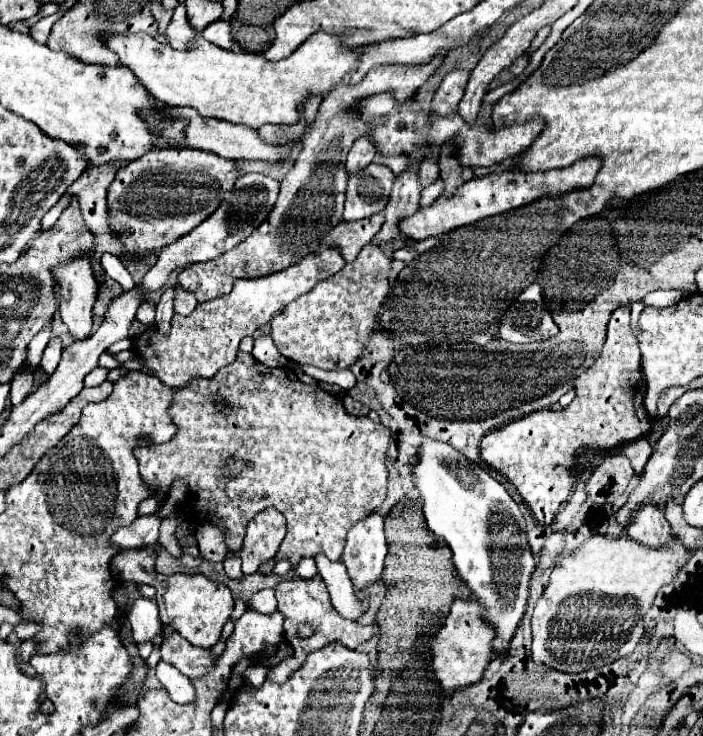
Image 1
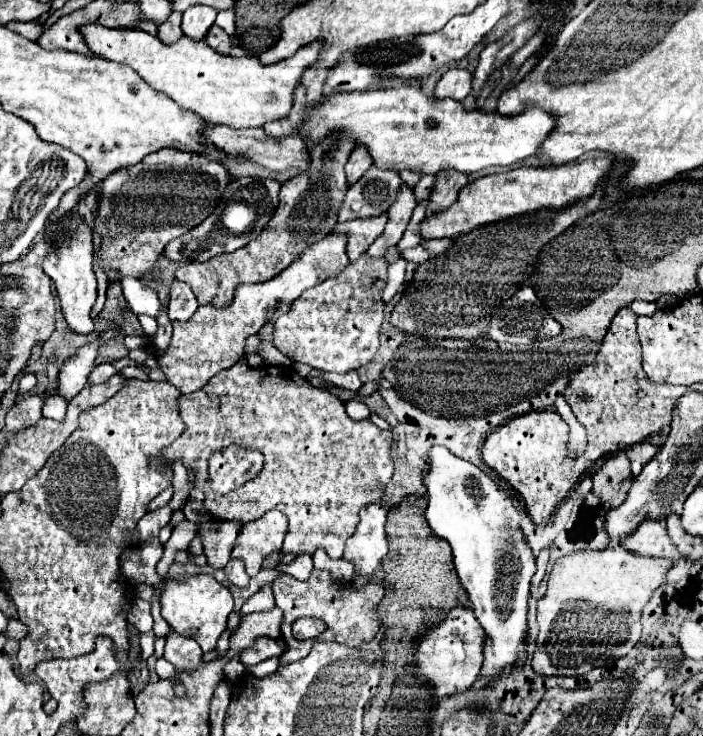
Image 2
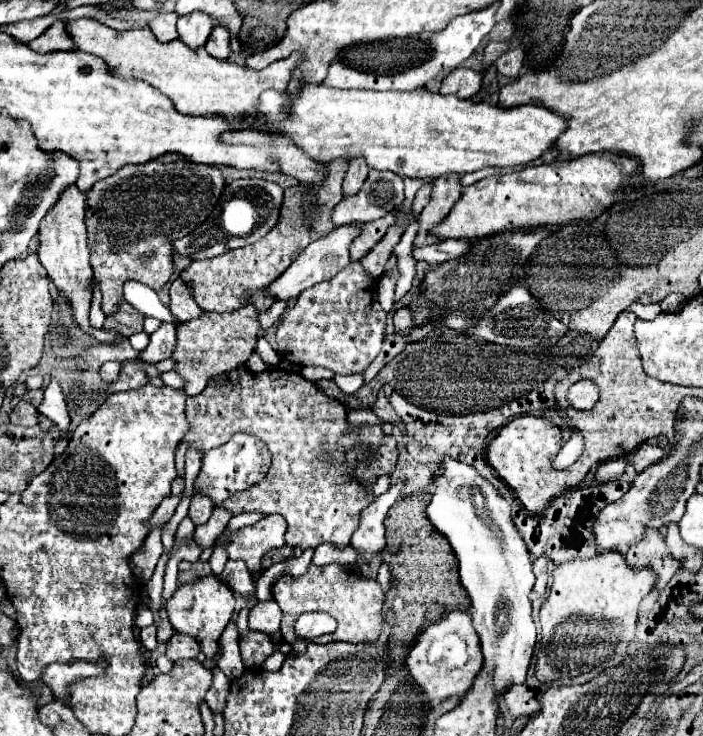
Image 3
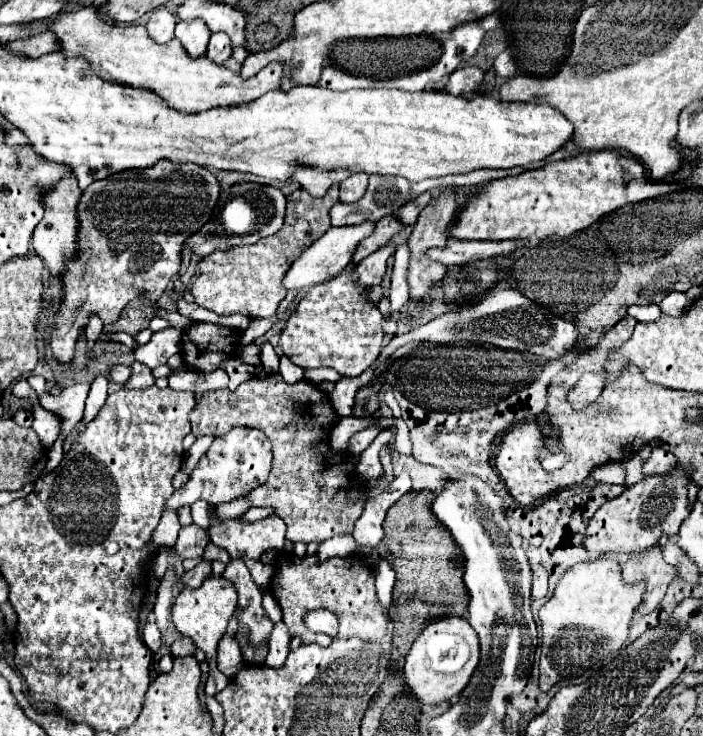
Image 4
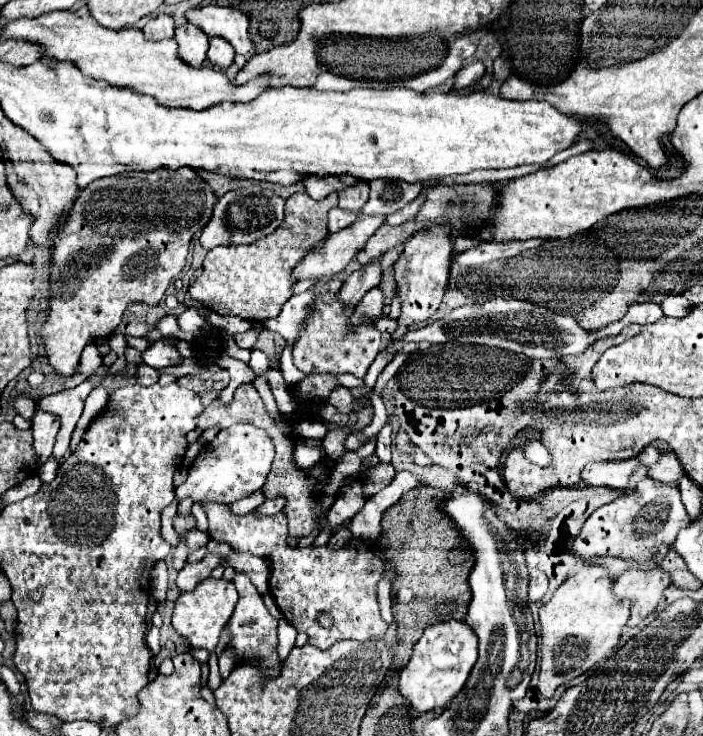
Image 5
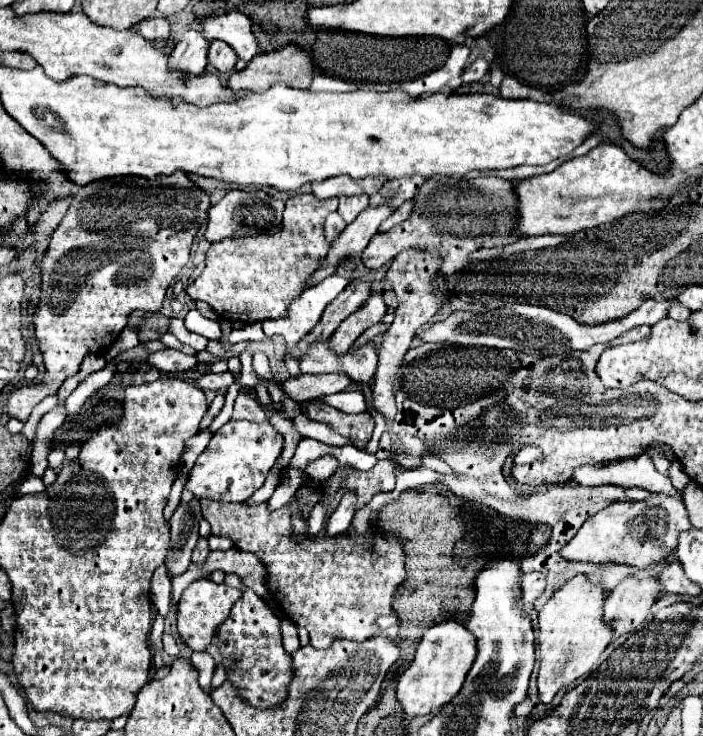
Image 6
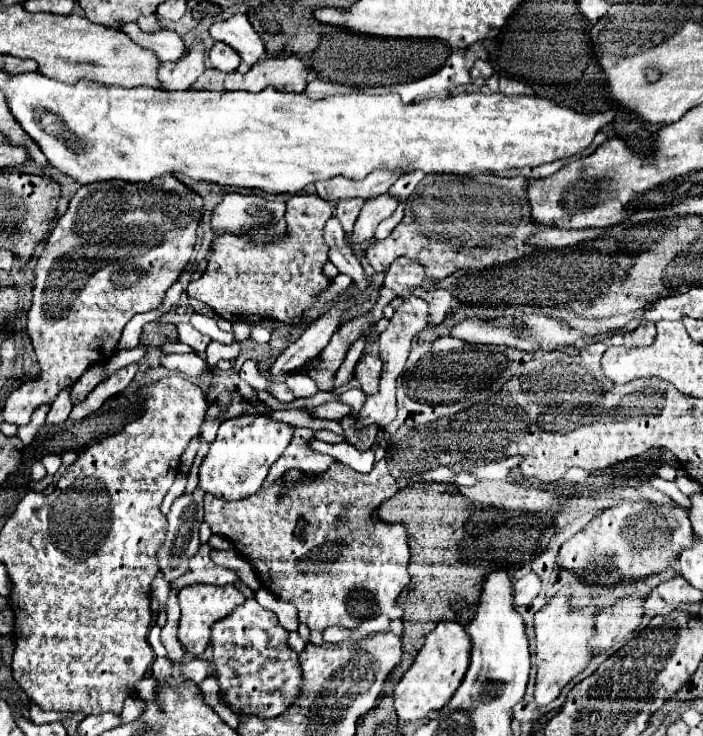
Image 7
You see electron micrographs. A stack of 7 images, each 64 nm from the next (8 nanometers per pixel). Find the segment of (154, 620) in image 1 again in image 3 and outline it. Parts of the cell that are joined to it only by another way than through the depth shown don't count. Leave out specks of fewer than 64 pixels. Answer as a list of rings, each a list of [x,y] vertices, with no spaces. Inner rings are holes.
[[[146,606],[136,608],[136,612],[134,612],[134,624],[136,624],[138,628],[150,626],[150,624],[152,624],[152,612],[150,612]]]

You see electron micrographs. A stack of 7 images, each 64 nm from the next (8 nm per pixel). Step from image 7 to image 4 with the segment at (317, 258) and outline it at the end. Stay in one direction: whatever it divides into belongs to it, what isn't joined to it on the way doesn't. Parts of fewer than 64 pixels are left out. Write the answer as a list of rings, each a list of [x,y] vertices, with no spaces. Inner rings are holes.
[[[334,184],[334,188],[328,190],[320,200],[304,190],[296,190],[286,196],[284,226],[274,236],[262,238],[252,246],[234,246],[226,252],[214,252],[198,262],[198,276],[192,284],[194,302],[216,314],[244,314],[250,318],[274,316],[278,302],[286,296],[286,290],[280,286],[284,274],[302,254],[302,250],[306,250],[330,228],[328,212],[336,202],[338,184]]]

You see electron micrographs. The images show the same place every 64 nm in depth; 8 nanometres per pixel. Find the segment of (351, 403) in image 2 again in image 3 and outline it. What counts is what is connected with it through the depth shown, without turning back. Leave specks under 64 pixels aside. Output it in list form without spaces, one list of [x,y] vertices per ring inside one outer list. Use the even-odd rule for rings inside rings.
[[[350,408],[348,410],[348,422],[352,426],[364,426],[364,424],[380,424],[382,418],[378,418],[372,410],[368,408]]]

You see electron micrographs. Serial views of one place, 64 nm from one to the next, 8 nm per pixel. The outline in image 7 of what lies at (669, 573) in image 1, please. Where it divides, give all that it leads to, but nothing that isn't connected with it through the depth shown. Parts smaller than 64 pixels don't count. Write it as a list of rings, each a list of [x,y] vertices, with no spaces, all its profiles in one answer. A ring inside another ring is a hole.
[[[556,594],[548,600],[548,604],[536,612],[534,618],[534,628],[536,628],[536,664],[538,664],[538,674],[536,674],[536,692],[534,700],[538,706],[550,704],[560,690],[576,678],[580,672],[588,668],[592,662],[594,654],[588,644],[592,634],[596,634],[596,608],[586,606],[586,608],[572,608],[570,606],[570,594]]]

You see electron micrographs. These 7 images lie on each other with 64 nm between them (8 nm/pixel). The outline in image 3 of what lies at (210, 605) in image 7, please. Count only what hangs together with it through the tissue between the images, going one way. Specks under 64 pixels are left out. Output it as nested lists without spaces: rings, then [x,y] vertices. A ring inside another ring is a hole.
[[[214,574],[202,576],[188,584],[180,584],[176,588],[176,592],[172,594],[172,598],[168,598],[168,602],[166,602],[166,614],[168,614],[172,628],[180,634],[188,634],[188,636],[196,638],[202,652],[206,654],[206,658],[212,658],[216,654],[220,634],[222,634],[224,626],[230,622],[232,612],[234,612],[232,590],[224,582],[220,582]]]

